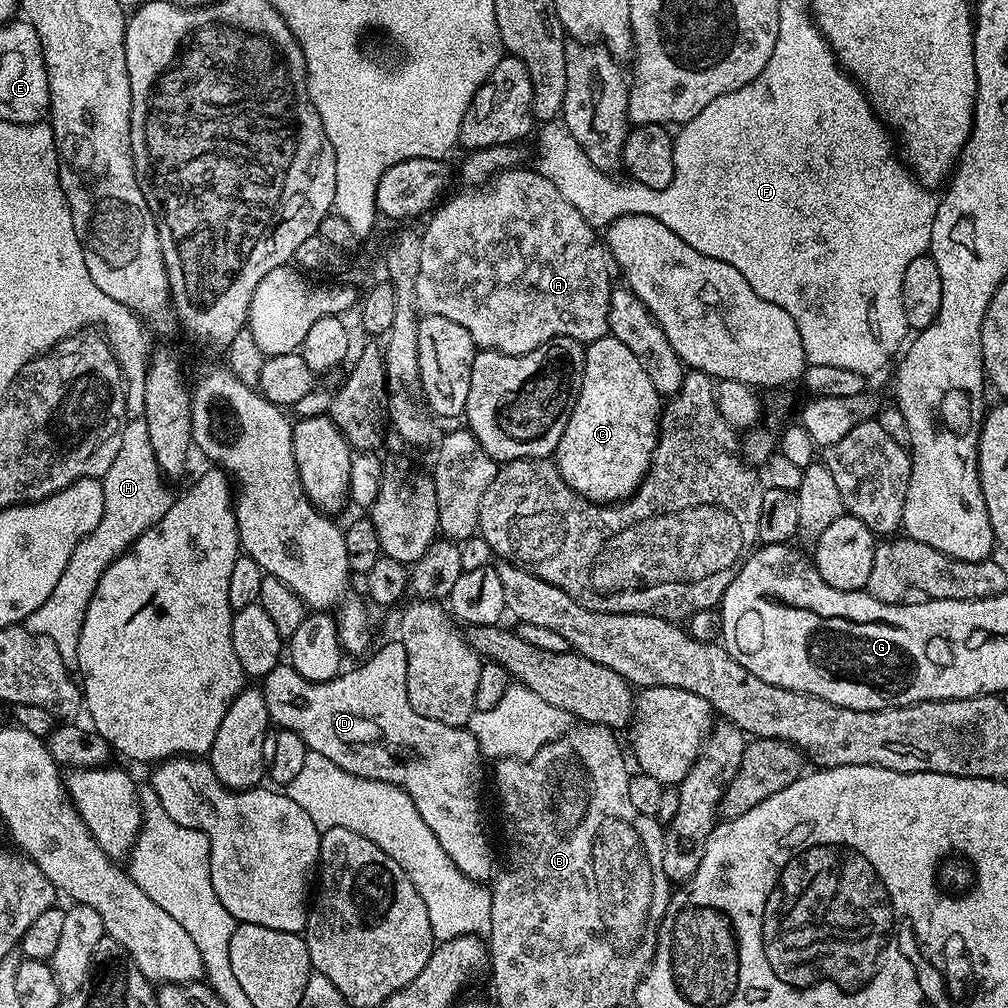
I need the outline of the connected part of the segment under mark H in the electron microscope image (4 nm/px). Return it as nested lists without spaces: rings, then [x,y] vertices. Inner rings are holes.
[[[132,418],[124,425],[124,433],[122,434],[122,446],[118,450],[118,455],[114,457],[114,463],[111,464],[110,470],[106,470],[106,474],[102,478],[104,486],[104,513],[102,514],[102,522],[98,522],[98,526],[94,526],[94,530],[90,534],[86,534],[86,538],[82,538],[82,542],[78,542],[78,546],[74,546],[74,554],[70,554],[70,562],[66,562],[66,570],[62,570],[62,578],[58,578],[58,586],[54,586],[54,594],[50,594],[50,598],[46,598],[46,602],[42,602],[42,606],[38,606],[38,610],[34,610],[34,614],[30,618],[30,629],[36,635],[45,635],[50,638],[50,642],[54,642],[54,646],[58,646],[58,654],[62,654],[62,662],[69,669],[75,669],[78,662],[78,638],[82,630],[82,622],[86,618],[86,606],[90,606],[90,598],[94,594],[94,590],[98,586],[98,578],[102,578],[104,571],[116,561],[129,546],[134,543],[142,534],[146,534],[146,530],[150,530],[150,526],[157,524],[166,514],[166,510],[170,510],[174,496],[168,493],[165,477],[160,471],[158,462],[154,458],[154,446],[150,446],[150,430],[146,426],[143,418]]]

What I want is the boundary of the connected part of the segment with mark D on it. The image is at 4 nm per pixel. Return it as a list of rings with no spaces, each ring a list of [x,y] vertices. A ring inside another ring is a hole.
[[[392,638],[389,644],[382,645],[374,652],[367,657],[369,660],[361,668],[352,668],[330,681],[307,681],[288,662],[277,664],[262,680],[268,719],[277,729],[298,734],[309,752],[330,758],[334,766],[342,766],[342,770],[358,778],[381,780],[408,792],[418,814],[422,814],[426,826],[434,830],[434,836],[438,842],[442,842],[442,848],[446,854],[450,854],[454,866],[458,866],[458,870],[462,870],[462,874],[471,880],[487,881],[493,875],[494,867],[492,844],[488,841],[484,816],[480,813],[482,755],[479,744],[467,727],[455,728],[434,722],[434,718],[422,718],[422,714],[410,706],[406,690],[406,650],[398,638]]]

